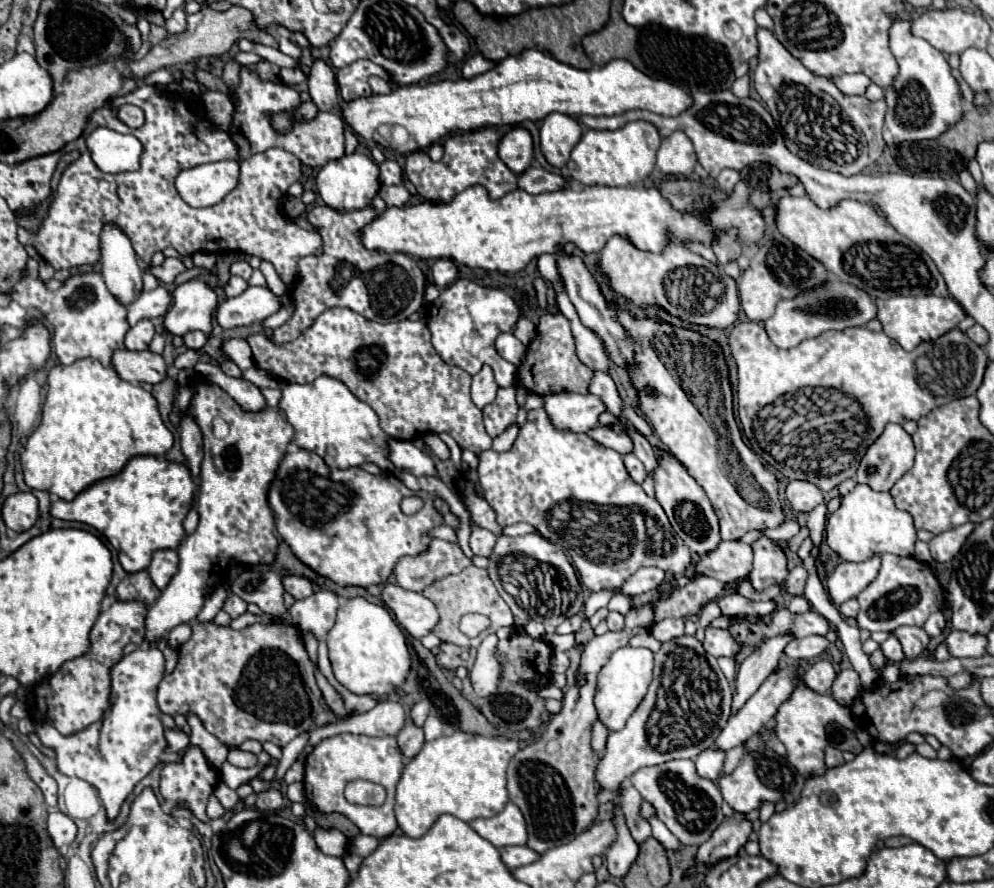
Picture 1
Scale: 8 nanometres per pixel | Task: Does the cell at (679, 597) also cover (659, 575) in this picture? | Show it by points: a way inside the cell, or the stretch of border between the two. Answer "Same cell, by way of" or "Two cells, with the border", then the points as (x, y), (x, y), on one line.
Two cells, with the border (617, 592), (624, 595), (638, 596), (644, 594), (645, 592), (653, 590), (653, 588), (656, 588), (660, 583), (663, 583), (668, 579)

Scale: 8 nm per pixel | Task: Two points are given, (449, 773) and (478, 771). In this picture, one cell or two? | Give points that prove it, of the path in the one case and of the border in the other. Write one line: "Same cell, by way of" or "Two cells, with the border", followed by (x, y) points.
Same cell, by way of (462, 768)

